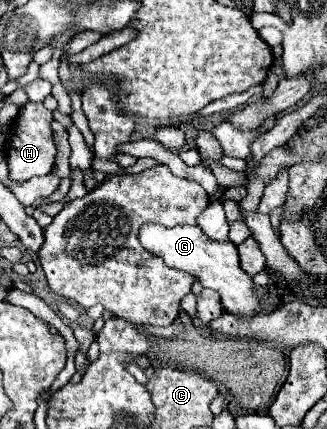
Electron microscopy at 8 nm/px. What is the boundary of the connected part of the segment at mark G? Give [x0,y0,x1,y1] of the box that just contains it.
[139,224,263,318]

